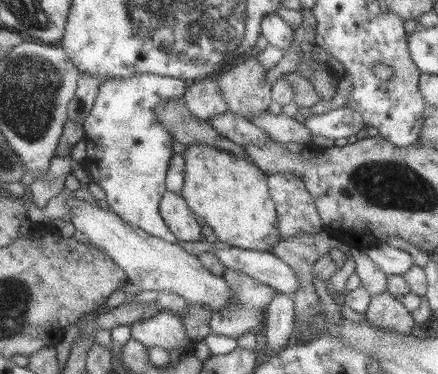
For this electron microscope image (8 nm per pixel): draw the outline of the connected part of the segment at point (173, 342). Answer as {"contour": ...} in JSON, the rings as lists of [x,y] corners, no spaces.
{"contour":[[[160,310],[155,316],[133,322],[130,328],[131,337],[146,348],[159,346],[167,354],[172,354],[172,348],[177,348],[180,356],[194,350],[194,342],[186,336],[180,318],[169,311]]]}

